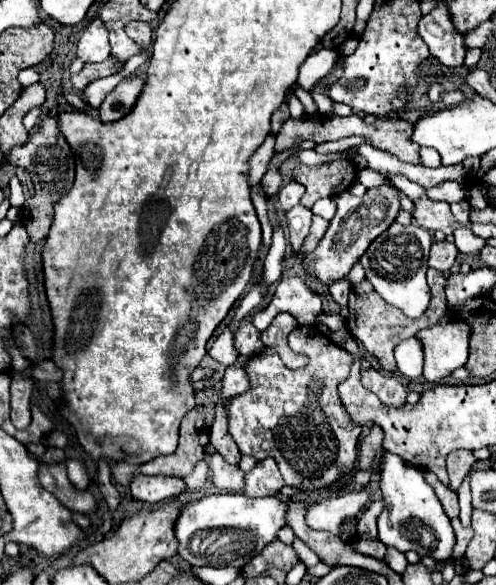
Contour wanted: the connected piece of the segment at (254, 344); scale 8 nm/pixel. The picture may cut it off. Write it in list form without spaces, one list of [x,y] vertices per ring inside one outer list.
[[[242,319],[238,331],[234,333],[234,347],[240,355],[254,355],[264,349],[264,343],[260,341],[260,331],[254,329],[250,319]]]

